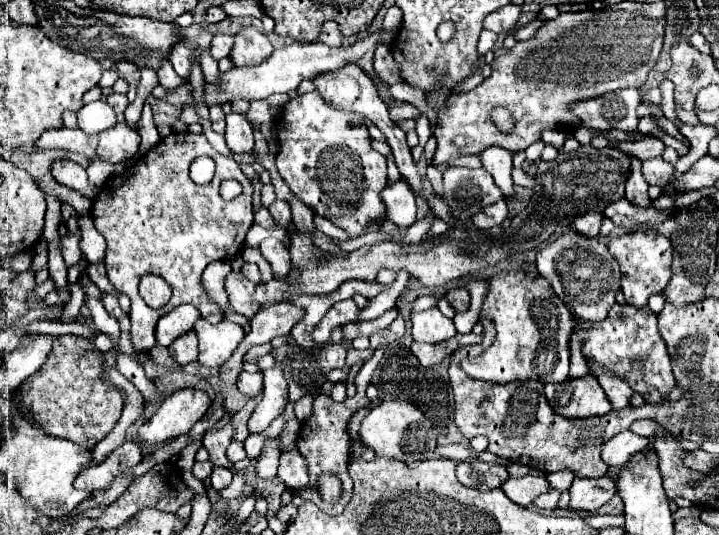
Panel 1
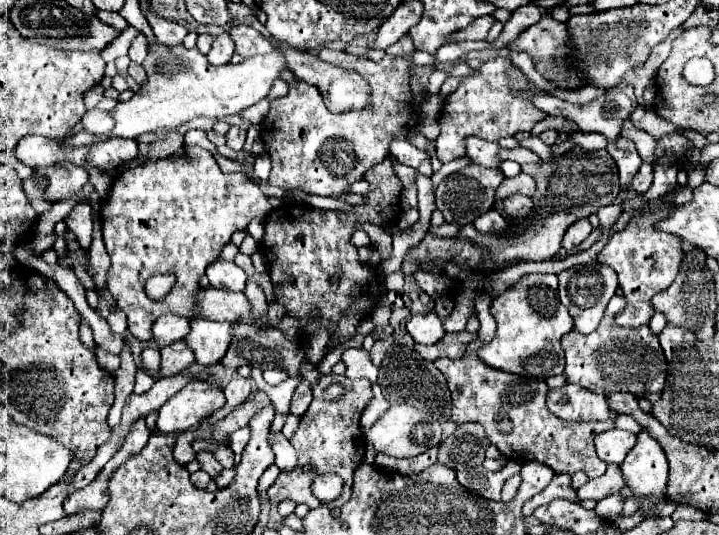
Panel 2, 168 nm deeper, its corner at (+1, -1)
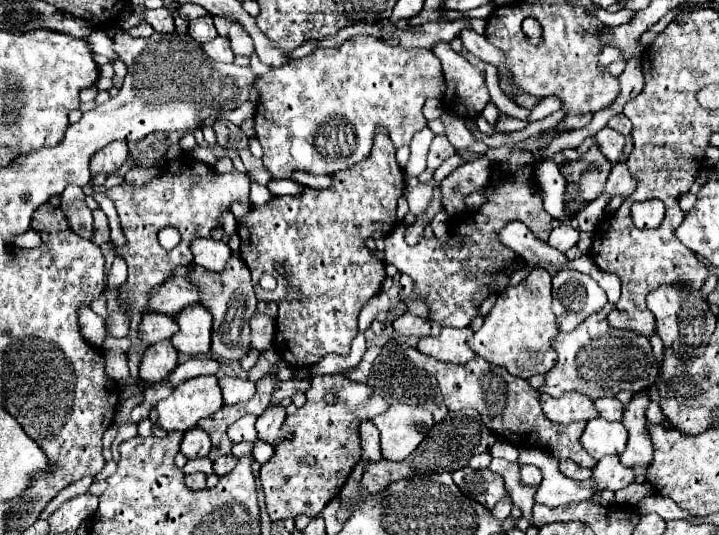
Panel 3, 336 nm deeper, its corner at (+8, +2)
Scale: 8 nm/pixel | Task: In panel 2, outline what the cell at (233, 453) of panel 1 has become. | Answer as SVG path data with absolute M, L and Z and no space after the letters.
M248 426L232 432L230 434L230 448L234 450L234 454L240 454L244 450L244 446L248 444L248 440L250 440L250 428Z

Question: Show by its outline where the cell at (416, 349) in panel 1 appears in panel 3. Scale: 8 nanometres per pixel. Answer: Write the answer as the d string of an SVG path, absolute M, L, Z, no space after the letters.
M443 327L439 337L421 337L417 349L439 361L467 363L475 355L467 345L467 339L471 339L471 335L473 335L471 327L463 327L463 329Z

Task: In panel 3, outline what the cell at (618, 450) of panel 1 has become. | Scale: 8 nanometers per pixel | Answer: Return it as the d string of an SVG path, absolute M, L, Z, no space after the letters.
M597 417L587 423L581 443L597 461L605 455L621 455L627 445L627 429L623 423L609 423L603 417Z

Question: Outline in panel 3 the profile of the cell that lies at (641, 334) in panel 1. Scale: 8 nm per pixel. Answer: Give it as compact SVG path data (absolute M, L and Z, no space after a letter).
M608 302L599 313L591 315L571 333L559 333L553 339L553 347L559 353L557 365L545 373L545 385L539 389L541 393L549 393L551 397L559 397L567 391L577 391L587 395L589 399L599 397L615 397L619 391L641 393L647 391L659 375L659 361L653 355L649 339L635 333L613 329L607 323L607 313L615 305Z

